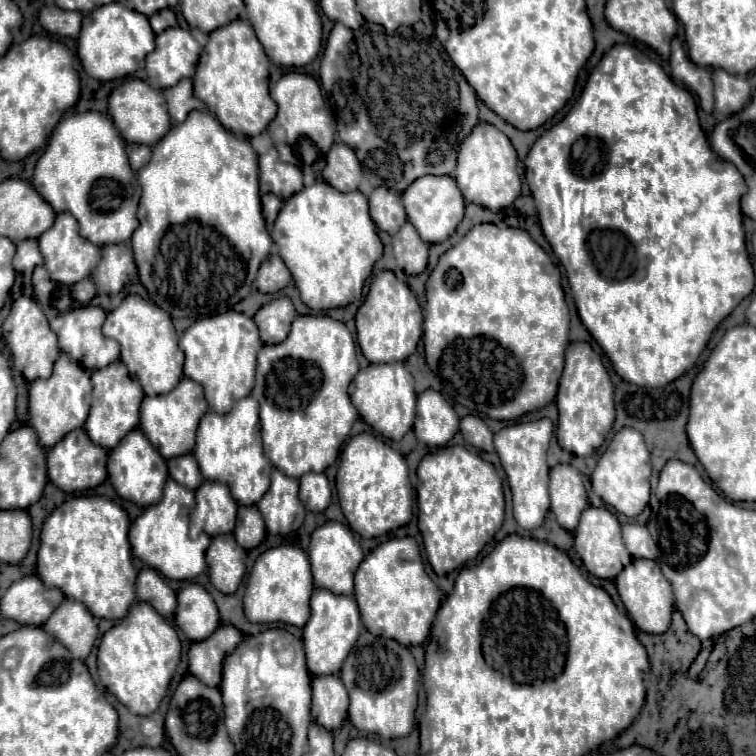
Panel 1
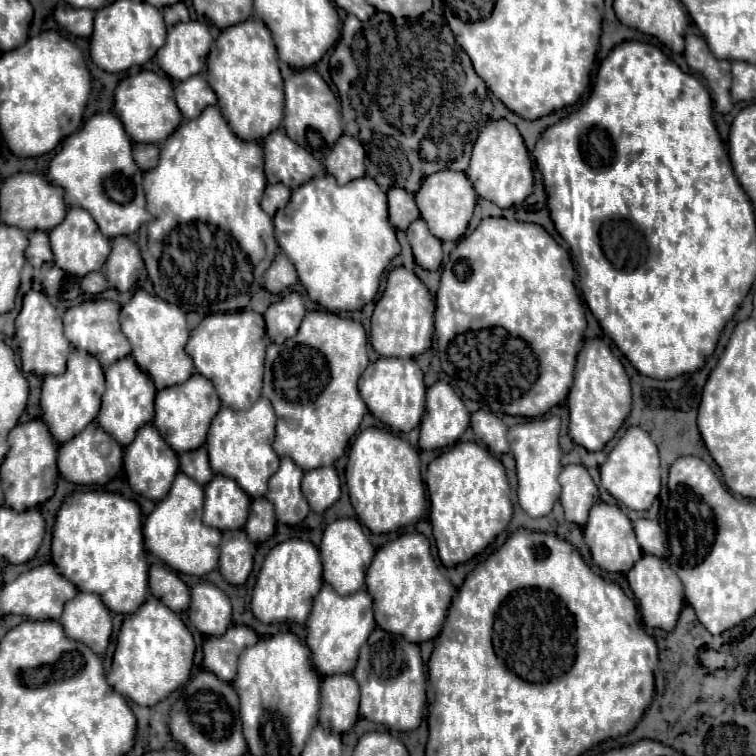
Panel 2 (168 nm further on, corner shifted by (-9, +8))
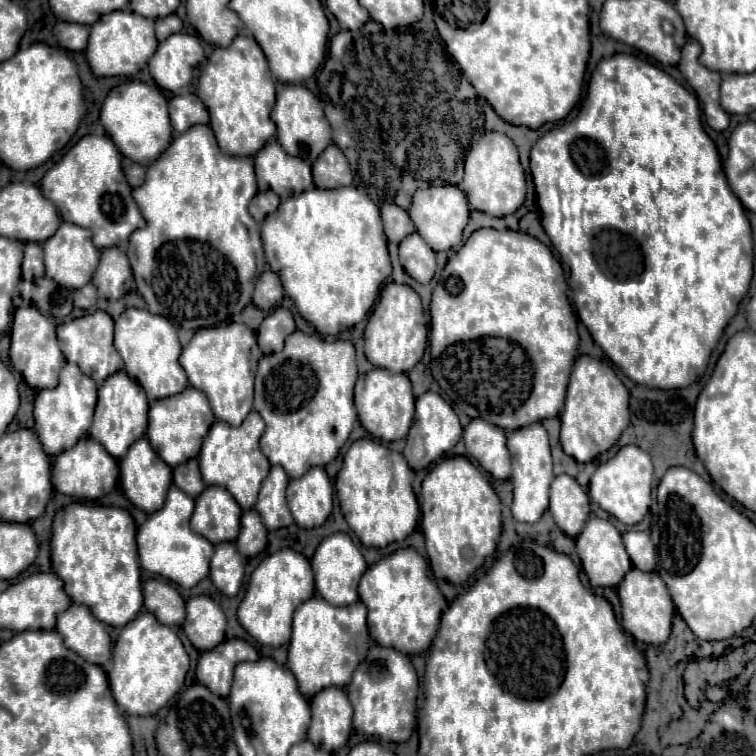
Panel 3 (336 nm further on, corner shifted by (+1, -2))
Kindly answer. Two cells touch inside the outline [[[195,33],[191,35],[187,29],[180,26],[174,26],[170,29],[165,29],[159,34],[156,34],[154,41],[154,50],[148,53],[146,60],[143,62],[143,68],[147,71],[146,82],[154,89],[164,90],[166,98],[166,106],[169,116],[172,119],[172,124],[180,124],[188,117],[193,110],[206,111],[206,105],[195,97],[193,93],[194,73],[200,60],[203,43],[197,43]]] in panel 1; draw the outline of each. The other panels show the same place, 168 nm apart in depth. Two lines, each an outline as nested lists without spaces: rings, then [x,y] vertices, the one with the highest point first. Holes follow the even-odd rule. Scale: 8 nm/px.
[[[174,26],[170,29],[165,29],[159,34],[156,34],[154,41],[154,50],[148,53],[146,60],[143,62],[143,68],[147,71],[146,82],[154,89],[172,88],[184,78],[193,78],[196,73],[200,53],[202,52],[203,43],[197,43],[195,33],[191,35],[187,29],[180,26]]]
[[[184,78],[172,88],[164,89],[166,106],[172,124],[180,124],[193,110],[206,111],[206,105],[195,97],[192,78]]]

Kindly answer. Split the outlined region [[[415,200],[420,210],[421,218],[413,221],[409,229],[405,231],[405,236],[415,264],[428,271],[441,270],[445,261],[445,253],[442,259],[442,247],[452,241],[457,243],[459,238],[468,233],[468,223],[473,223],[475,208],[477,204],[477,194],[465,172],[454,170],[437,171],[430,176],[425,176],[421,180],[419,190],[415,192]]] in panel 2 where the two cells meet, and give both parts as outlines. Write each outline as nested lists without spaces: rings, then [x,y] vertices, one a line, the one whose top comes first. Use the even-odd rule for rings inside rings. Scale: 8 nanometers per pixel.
[[[443,170],[425,176],[421,180],[419,190],[415,192],[415,200],[421,219],[426,221],[434,237],[444,244],[448,244],[448,241],[452,241],[451,244],[457,243],[459,238],[463,238],[468,233],[469,229],[466,230],[466,227],[470,219],[472,223],[474,221],[477,194],[465,172]]]
[[[421,218],[413,221],[405,231],[405,236],[417,266],[428,271],[441,270],[445,261],[445,253],[442,259],[442,247],[445,247],[445,244],[434,237],[426,221]]]

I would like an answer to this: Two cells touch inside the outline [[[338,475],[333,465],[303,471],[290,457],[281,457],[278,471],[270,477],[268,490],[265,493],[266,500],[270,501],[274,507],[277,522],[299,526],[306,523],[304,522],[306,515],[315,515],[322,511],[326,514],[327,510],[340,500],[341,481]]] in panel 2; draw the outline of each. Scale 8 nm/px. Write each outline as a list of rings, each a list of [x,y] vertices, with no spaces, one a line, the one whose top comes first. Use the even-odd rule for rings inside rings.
[[[281,457],[278,471],[270,477],[266,500],[274,507],[279,524],[304,525],[306,515],[312,515],[310,506],[302,496],[301,482],[304,472],[290,457]]]
[[[333,465],[319,466],[317,469],[303,471],[301,482],[302,496],[310,506],[312,514],[323,513],[341,496],[341,481],[339,473]]]

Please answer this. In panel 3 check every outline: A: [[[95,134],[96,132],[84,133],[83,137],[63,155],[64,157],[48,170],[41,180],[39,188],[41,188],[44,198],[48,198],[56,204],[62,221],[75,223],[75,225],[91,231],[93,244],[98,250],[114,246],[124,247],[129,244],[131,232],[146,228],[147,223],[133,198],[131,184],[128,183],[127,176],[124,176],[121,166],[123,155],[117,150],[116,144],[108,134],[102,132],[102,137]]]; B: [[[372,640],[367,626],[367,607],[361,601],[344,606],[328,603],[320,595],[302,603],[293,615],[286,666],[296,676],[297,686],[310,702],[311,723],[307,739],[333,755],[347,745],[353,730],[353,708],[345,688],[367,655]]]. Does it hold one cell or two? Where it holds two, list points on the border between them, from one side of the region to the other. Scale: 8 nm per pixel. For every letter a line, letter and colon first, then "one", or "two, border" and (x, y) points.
A: one
B: two, border (344, 688), (333, 685), (326, 686), (309, 699)

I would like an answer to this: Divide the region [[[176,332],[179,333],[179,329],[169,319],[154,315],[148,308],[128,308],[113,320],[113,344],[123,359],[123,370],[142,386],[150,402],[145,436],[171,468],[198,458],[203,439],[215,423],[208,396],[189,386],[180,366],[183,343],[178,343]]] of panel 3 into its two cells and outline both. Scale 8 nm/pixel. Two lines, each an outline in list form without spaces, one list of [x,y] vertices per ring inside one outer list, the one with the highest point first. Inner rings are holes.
[[[131,307],[113,320],[113,344],[123,359],[126,374],[144,389],[148,402],[178,395],[189,386],[179,358],[183,343],[178,343],[179,329],[165,317],[154,315],[148,308]]]
[[[186,386],[178,395],[158,399],[149,404],[145,436],[157,455],[169,467],[175,468],[189,459],[198,458],[203,439],[214,423],[215,416],[208,396],[196,387]]]

